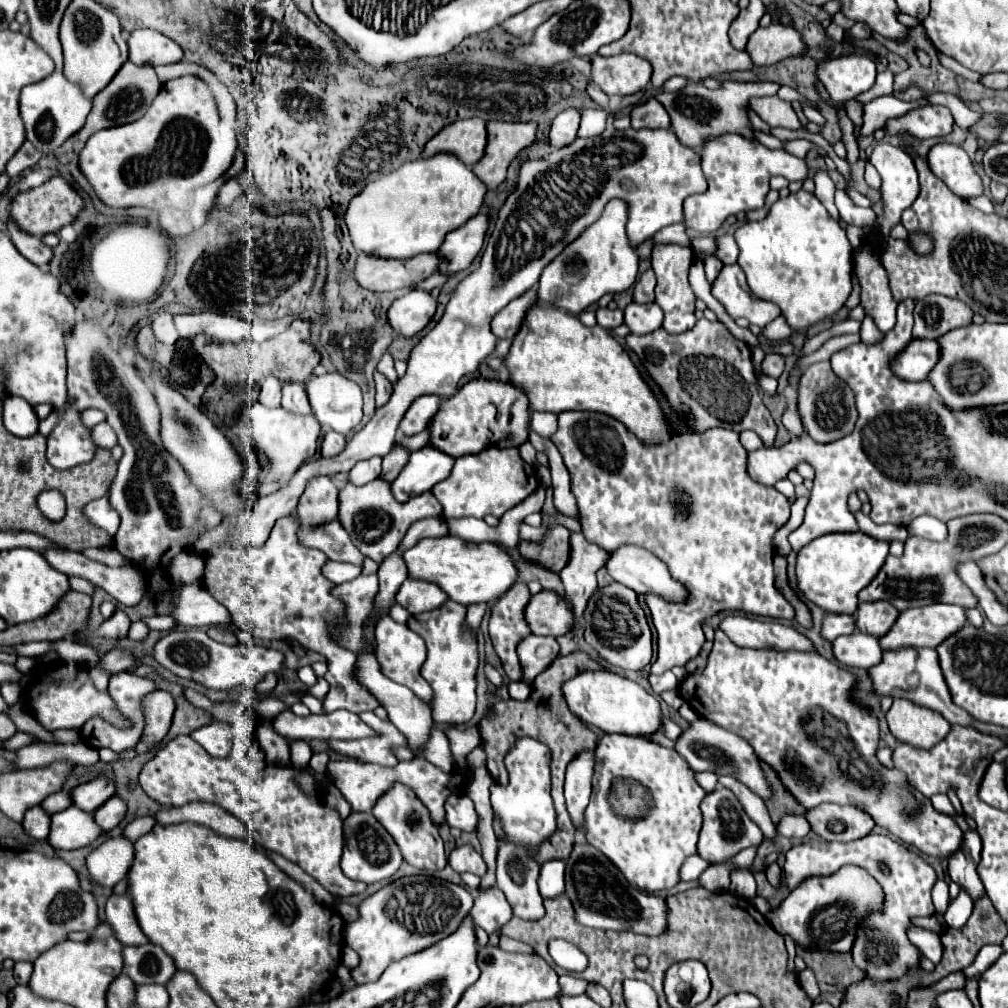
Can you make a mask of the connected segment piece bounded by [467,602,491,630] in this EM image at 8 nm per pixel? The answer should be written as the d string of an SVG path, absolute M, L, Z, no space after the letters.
M491 602L487 604L471 604L467 606L467 622L471 622L471 626L475 626L475 630L479 628L485 612L491 608Z

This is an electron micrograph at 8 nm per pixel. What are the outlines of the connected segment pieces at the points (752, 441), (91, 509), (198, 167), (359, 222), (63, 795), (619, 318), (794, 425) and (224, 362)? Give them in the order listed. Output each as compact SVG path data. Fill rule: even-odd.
M741 432L741 444L745 450L757 450L763 446L761 438L755 432Z
M107 496L89 502L89 504L83 508L83 514L85 514L85 518L87 518L93 526L105 530L105 532L111 534L111 536L113 536L113 534L117 532L117 528L119 528L119 514L111 508Z
M195 76L175 78L163 84L161 92L147 108L147 112L131 122L117 128L105 128L95 132L79 154L79 170L95 190L97 198L111 208L131 208L141 206L153 210L159 228L169 238L187 236L193 228L185 218L189 196L195 188L217 180L231 166L237 152L237 134L231 126L223 124L217 112L215 98L211 96L207 84Z
M435 154L431 158L405 162L399 170L393 170L391 174L369 182L359 194L355 194L355 198L351 198L345 210L345 224L349 228L349 238L355 250L385 260L413 258L417 254L435 252L447 232L461 228L469 218L473 218L481 208L485 192L487 188L473 174L473 170L463 166L463 162L459 162L453 154Z
M55 792L51 796L47 796L43 802L41 802L41 808L47 810L49 816L53 816L55 812L61 812L65 808L71 806L71 798L69 798L69 792Z
M597 308L597 324L603 326L605 330L613 330L613 328L623 324L623 312L619 308L617 310Z
M796 401L788 403L787 409L782 416L782 423L792 436L800 437L804 434Z
M299 318L293 320L285 332L261 344L251 340L243 340L237 344L217 344L205 338L203 334L199 334L193 340L193 348L207 362L207 366L211 366L215 376L225 382L247 382L247 380L259 382L261 378L267 378L267 376L279 378L281 384L305 382L319 362L319 354L309 344L309 322L303 322Z

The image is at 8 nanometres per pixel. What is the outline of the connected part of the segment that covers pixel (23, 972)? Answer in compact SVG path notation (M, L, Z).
M17 962L17 964L13 966L13 976L15 976L17 984L27 984L27 982L29 982L29 976L31 976L31 970L33 970L33 964Z

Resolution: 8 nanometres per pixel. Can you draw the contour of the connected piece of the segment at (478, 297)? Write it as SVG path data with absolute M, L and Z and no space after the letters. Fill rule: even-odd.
M627 128L623 132L619 130L606 130L601 136L587 142L589 154L577 154L579 150L585 152L585 142L573 142L567 146L567 150L561 150L559 154L549 154L549 160L525 160L529 162L529 176L521 176L517 190L505 200L505 204L499 208L495 230L489 236L487 248L481 256L481 266L469 274L455 290L455 296L449 300L447 310L443 318L437 322L437 326L413 348L409 358L407 374L395 382L395 390L391 394L391 400L377 408L371 422L359 430L351 442L345 446L343 452L339 452L333 458L319 458L317 462L303 464L289 486L257 498L257 502L251 504L249 510L245 510L239 516L223 520L213 530L207 530L199 542L195 542L197 552L209 552L217 546L263 546L263 542L269 538L271 528L275 522L283 516L293 514L297 506L297 498L303 492L303 486L315 476L315 474L327 474L333 476L337 472L349 472L357 460L365 460L371 456L385 456L391 452L395 442L397 426L411 406L411 402L417 396L423 394L439 394L439 396L451 396L457 390L457 384L463 376L473 374L479 368L479 362L487 358L497 338L491 334L489 322L493 316L503 310L513 298L519 298L527 290L531 290L547 266L547 262L555 260L567 244L577 240L585 228L589 228L605 210L605 204L613 198L621 198L627 202L629 220L627 220L627 238L631 248L637 248L641 242L651 238L657 230L681 222L683 214L683 200L689 194L707 190L707 182L703 178L699 156L693 148L687 148L679 144L673 130L633 130ZM573 162L579 166L575 174L569 170L561 170L561 164ZM525 208L525 226L521 230L521 224L515 232L523 232L519 238L513 234L509 238L505 234L505 224L515 212L523 212Z

